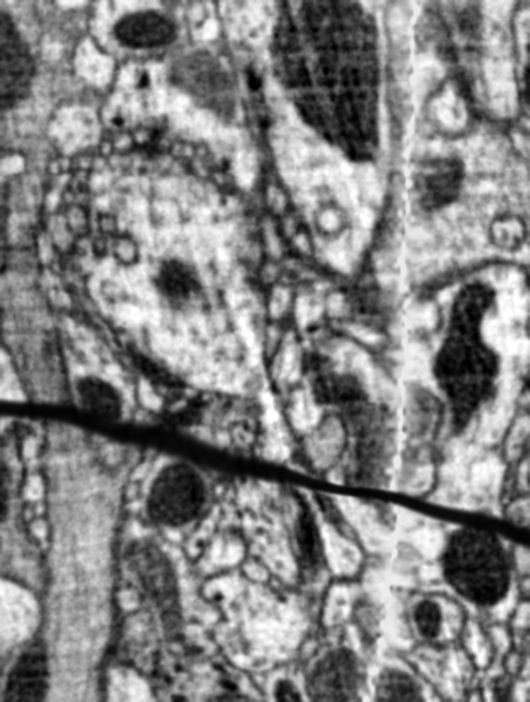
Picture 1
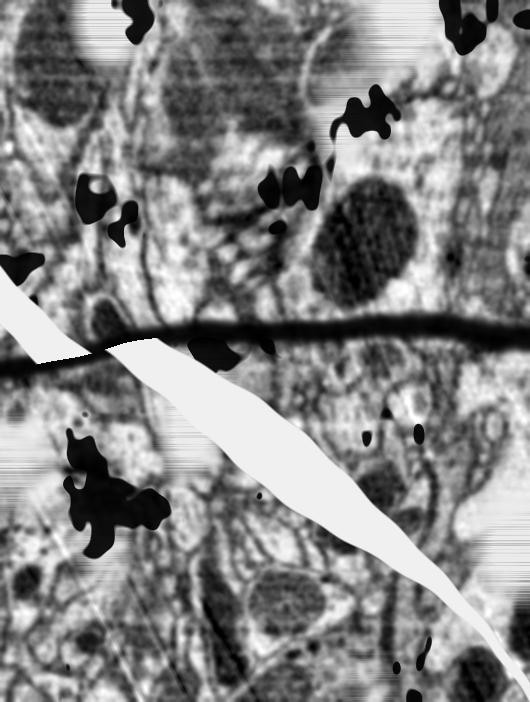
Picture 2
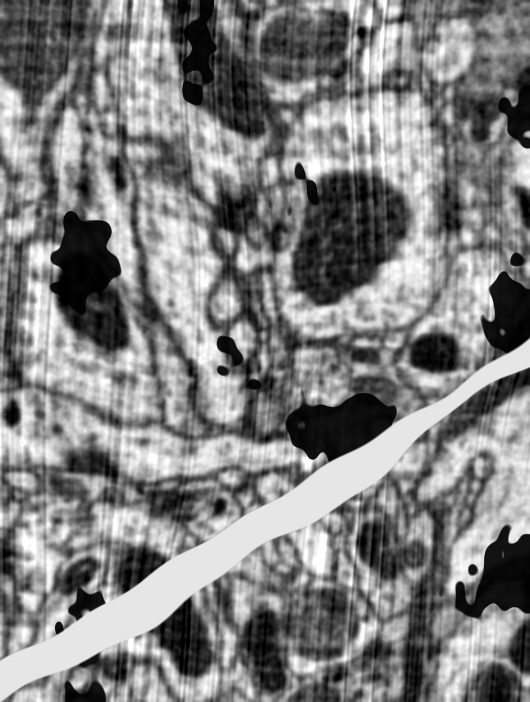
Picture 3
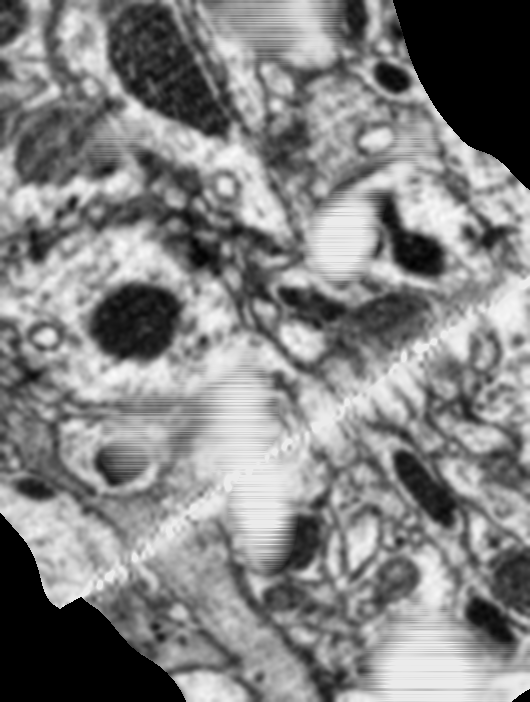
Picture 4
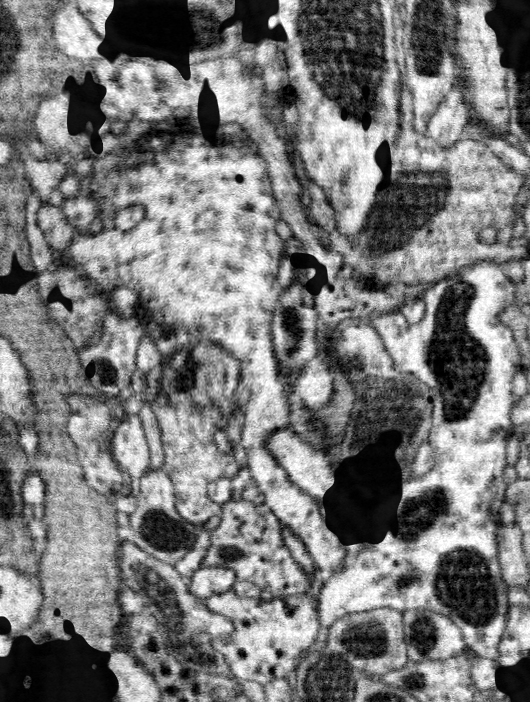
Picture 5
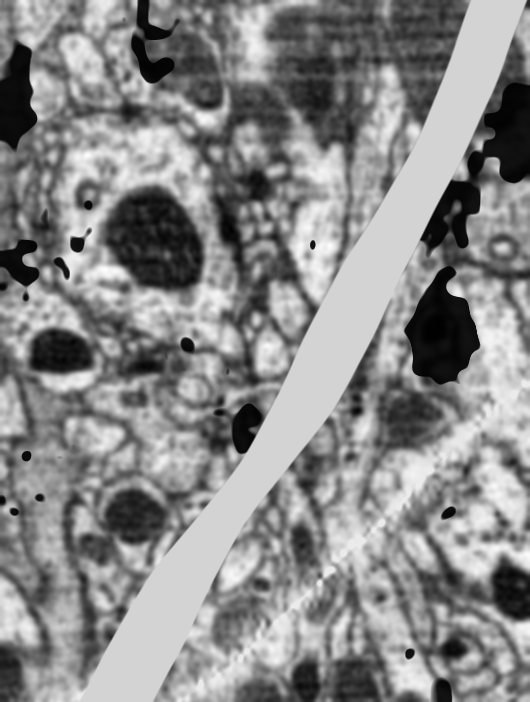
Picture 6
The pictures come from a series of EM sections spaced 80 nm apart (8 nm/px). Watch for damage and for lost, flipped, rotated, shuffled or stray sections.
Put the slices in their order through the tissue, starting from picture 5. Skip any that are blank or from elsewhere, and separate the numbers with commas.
5, 1, 4, 6, 2, 3

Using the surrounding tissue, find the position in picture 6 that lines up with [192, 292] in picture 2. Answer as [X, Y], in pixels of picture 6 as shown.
[298, 264]

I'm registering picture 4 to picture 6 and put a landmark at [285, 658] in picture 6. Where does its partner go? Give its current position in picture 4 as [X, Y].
[446, 598]

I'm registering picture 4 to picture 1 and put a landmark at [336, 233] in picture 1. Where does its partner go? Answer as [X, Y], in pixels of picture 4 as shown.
[236, 195]

